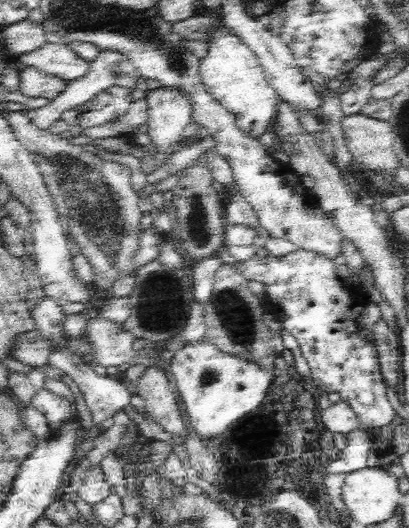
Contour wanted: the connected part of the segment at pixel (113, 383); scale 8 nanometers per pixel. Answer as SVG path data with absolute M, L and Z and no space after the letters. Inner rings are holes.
M59 348L55 353L51 354L47 365L53 365L53 367L61 369L61 371L64 371L66 375L69 375L75 383L77 383L85 399L85 403L92 413L94 423L101 426L101 430L103 430L103 432L105 431L102 427L103 421L105 421L105 419L109 419L109 417L114 417L114 415L118 414L120 411L124 411L124 407L131 404L131 397L135 394L131 386L126 381L119 382L115 379L109 378L109 376L103 374L103 372L99 370L95 364L83 362L81 356L69 352L67 348Z

